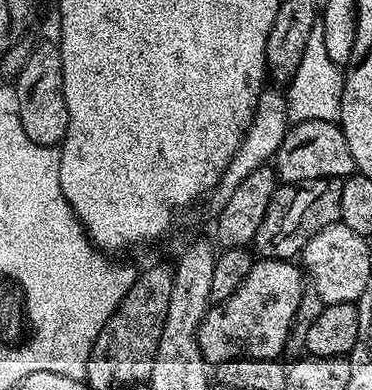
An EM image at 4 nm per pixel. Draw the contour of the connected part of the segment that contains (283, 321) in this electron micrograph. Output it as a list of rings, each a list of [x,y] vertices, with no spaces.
[[[258,258],[243,285],[231,297],[210,306],[197,330],[206,363],[216,365],[239,357],[275,359],[284,352],[306,283],[302,268],[295,264],[287,259]]]

